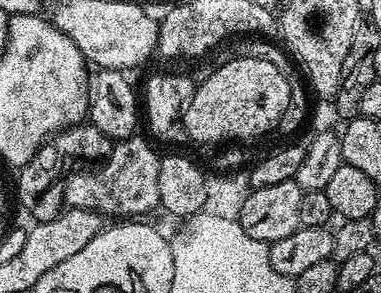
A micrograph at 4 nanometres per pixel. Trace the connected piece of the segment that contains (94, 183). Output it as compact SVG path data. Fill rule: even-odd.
M141 138L120 140L109 154L109 158L96 169L81 169L68 176L63 183L64 206L91 209L102 217L145 217L148 211L156 212L159 207L161 155L152 147L154 144L148 138Z

